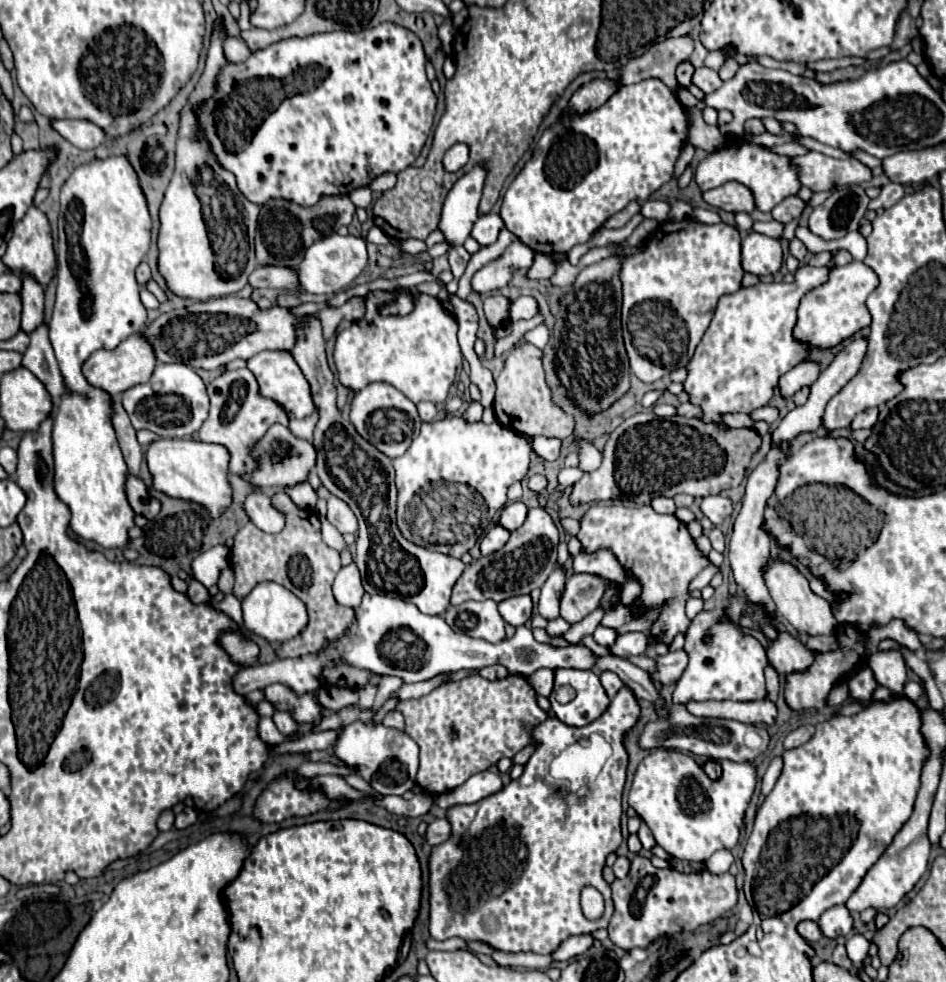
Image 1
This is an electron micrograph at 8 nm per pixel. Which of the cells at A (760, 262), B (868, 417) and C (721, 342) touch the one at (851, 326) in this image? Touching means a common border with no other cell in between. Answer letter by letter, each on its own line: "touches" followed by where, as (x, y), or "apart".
A: apart
B: apart
C: touches (798, 307)

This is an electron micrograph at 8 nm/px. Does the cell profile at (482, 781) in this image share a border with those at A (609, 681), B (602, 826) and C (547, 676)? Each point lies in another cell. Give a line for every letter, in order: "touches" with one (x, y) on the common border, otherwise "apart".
A: apart
B: touches (476, 801)
C: apart

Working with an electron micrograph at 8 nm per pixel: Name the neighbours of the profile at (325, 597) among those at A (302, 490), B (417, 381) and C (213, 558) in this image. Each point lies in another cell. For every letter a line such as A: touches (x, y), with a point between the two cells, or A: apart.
A: touches (296, 504)
B: apart
C: touches (229, 556)

